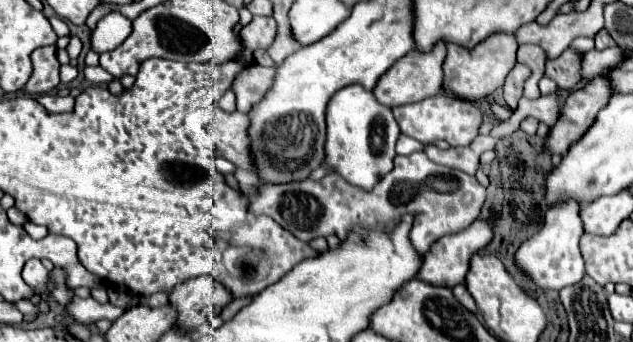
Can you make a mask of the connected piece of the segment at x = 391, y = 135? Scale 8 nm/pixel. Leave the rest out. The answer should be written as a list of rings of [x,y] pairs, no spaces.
[[[347,85],[339,89],[325,111],[327,121],[327,163],[351,185],[371,189],[385,173],[393,169],[395,143],[401,135],[399,125],[389,107],[381,105],[363,85]]]

